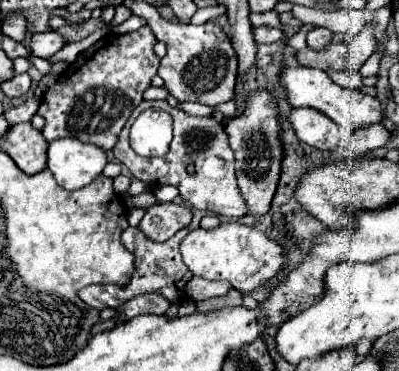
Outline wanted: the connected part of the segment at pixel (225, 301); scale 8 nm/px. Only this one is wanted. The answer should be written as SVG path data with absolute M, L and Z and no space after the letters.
M230 290L226 296L218 296L218 298L210 298L210 300L198 302L196 304L196 310L198 312L210 312L210 310L216 310L216 308L238 306L238 304L242 304L242 294L236 292L236 290Z

